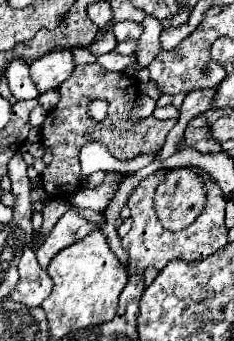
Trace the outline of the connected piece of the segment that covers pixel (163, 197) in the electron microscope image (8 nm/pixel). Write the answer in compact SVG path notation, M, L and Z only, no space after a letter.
M176 169L158 185L154 207L160 223L170 231L182 231L200 215L204 199L202 181L190 169Z

